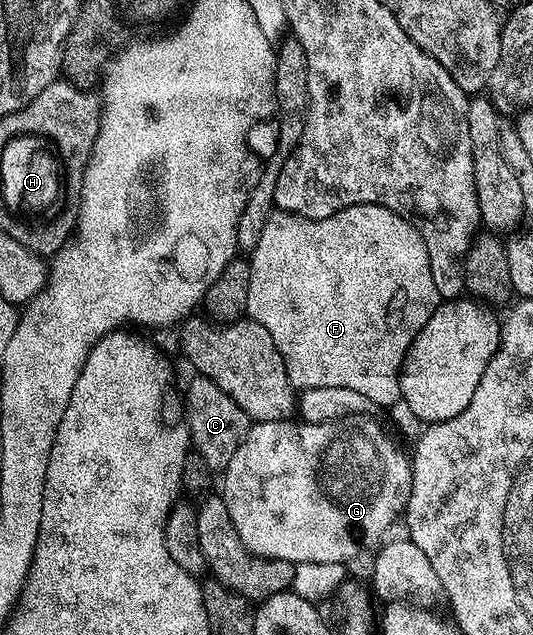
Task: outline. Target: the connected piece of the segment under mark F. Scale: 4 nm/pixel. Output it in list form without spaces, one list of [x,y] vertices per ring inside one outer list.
[[[375,203],[364,205],[352,205],[332,217],[323,219],[305,219],[299,215],[293,215],[287,211],[275,210],[268,217],[264,229],[260,235],[260,241],[254,247],[250,260],[250,284],[248,285],[248,305],[246,315],[254,319],[268,333],[272,333],[272,341],[284,357],[284,365],[288,369],[288,377],[295,389],[307,387],[323,387],[324,385],[340,385],[340,389],[356,389],[356,393],[364,393],[368,401],[375,408],[390,407],[402,398],[400,381],[402,380],[402,366],[406,360],[408,349],[412,341],[424,329],[428,317],[437,309],[440,296],[436,289],[436,281],[433,280],[430,268],[430,254],[426,248],[426,242],[418,228],[404,215],[397,215],[392,209],[381,207]]]

